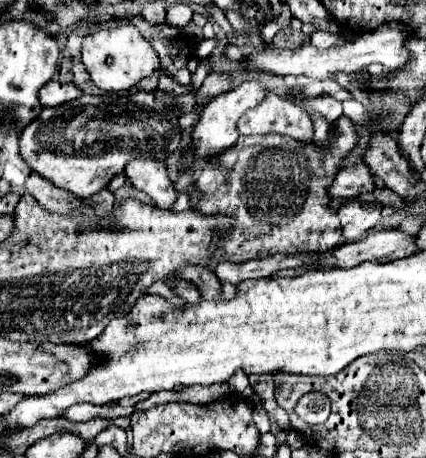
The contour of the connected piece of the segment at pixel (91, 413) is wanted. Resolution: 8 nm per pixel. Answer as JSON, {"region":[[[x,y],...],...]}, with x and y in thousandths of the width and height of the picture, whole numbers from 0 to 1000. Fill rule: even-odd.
{"region":[[[178,882],[150,900],[150,910],[174,921],[197,921],[211,915],[237,913],[277,913],[286,908],[305,908],[298,902],[298,891],[275,886],[270,891],[256,891],[249,886],[221,886],[214,882]]]}

